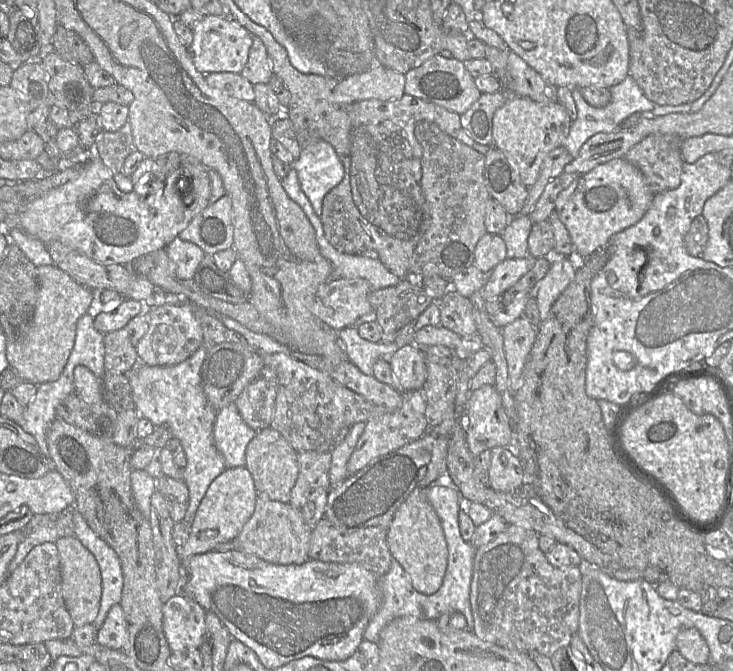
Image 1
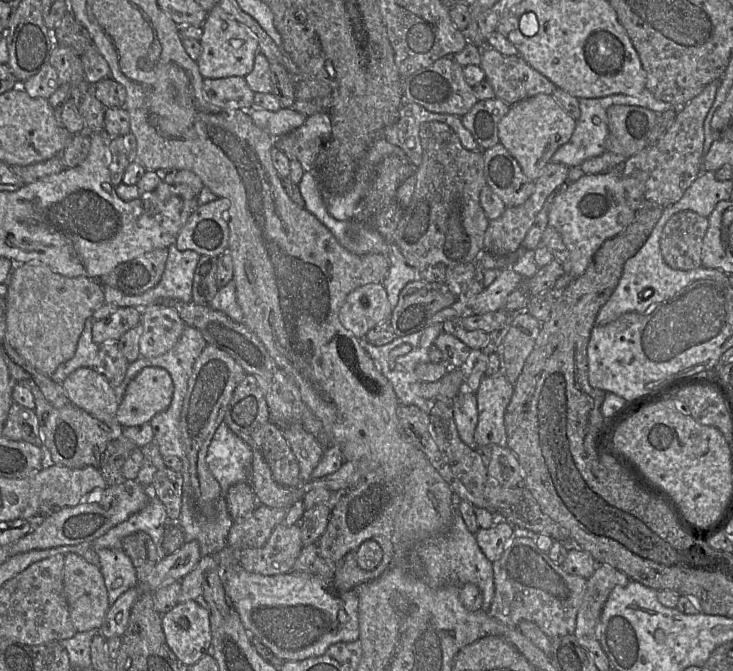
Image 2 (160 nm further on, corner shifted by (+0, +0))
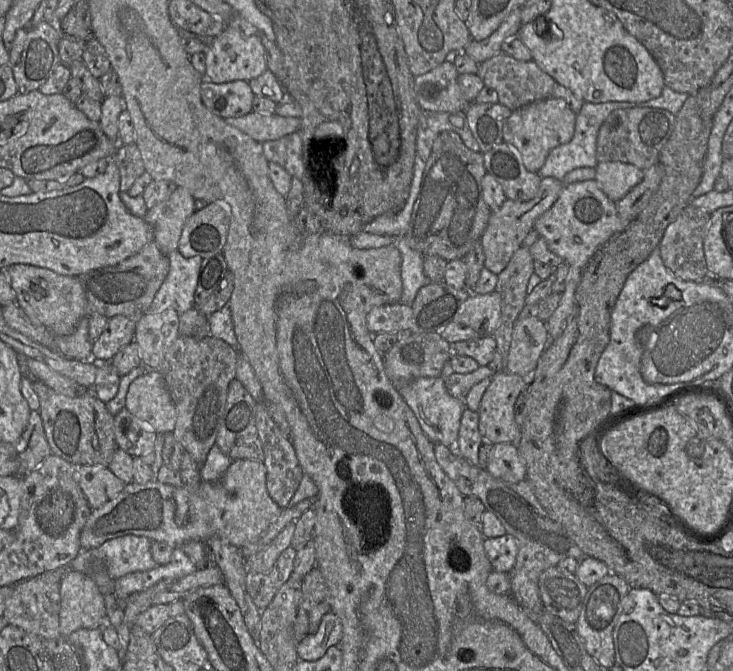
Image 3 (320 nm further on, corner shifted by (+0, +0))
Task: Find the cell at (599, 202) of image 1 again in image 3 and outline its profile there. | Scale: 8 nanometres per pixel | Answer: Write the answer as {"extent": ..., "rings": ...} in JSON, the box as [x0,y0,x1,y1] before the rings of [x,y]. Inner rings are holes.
{"extent":[534,179,623,341],"rings":[[[593,179],[564,185],[553,206],[535,221],[534,229],[546,241],[548,249],[570,267],[559,305],[546,321],[550,341],[554,341],[562,334],[572,313],[574,295],[583,269],[598,248],[623,230],[623,223],[618,216],[616,203],[608,199]]]}

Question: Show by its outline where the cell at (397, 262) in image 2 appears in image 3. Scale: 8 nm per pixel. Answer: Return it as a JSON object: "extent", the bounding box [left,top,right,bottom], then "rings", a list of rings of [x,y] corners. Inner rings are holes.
{"extent":[392,237,429,305],"rings":[[[404,237],[397,238],[392,245],[400,251],[402,257],[401,280],[403,288],[400,302],[411,305],[418,290],[429,281],[423,272],[423,255],[412,249]]]}

